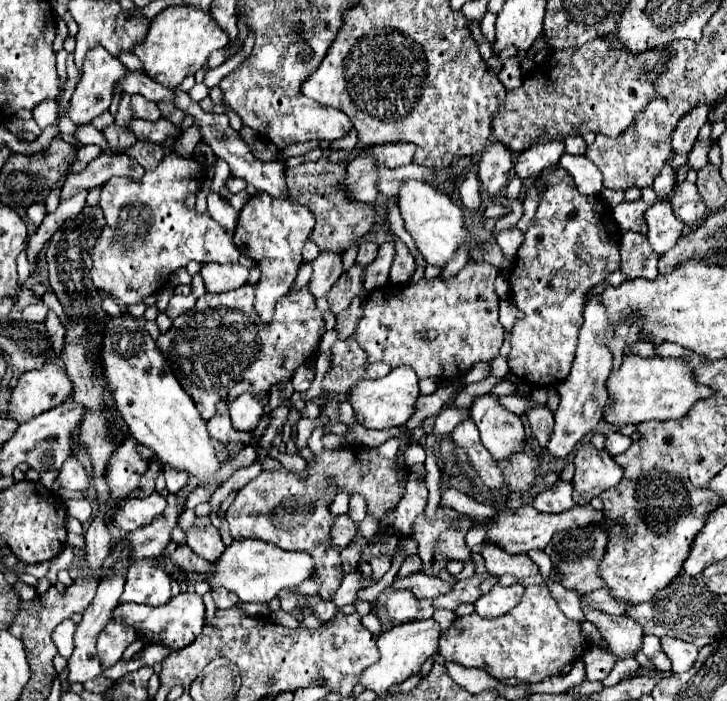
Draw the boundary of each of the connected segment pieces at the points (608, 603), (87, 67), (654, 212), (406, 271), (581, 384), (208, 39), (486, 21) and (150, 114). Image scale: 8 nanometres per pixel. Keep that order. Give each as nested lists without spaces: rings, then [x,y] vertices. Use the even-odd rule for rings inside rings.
[[[604,588],[586,594],[584,602],[586,602],[590,608],[598,610],[598,612],[614,614],[614,616],[622,616],[622,614],[626,614],[626,610],[628,610],[628,606],[620,606],[618,602],[612,602],[612,598],[608,598],[608,592],[604,592]]]
[[[96,46],[94,50],[88,50],[88,54],[84,56],[84,62],[82,62],[80,82],[78,82],[76,92],[70,100],[70,120],[74,124],[88,124],[88,122],[92,122],[92,118],[96,118],[104,110],[108,110],[108,106],[112,102],[112,96],[114,96],[114,84],[126,72],[128,70],[124,68],[124,64],[116,56],[110,56],[106,50],[102,50],[102,46]]]
[[[658,202],[646,212],[648,222],[648,240],[656,254],[664,254],[670,250],[676,240],[682,236],[684,224],[674,216],[670,202]]]
[[[392,234],[392,240],[394,240],[394,246],[396,246],[396,256],[394,256],[394,264],[392,264],[392,270],[390,270],[390,282],[392,284],[408,284],[410,276],[414,274],[414,256],[410,254],[410,250],[406,248],[406,244]]]
[[[594,294],[584,308],[584,324],[580,328],[578,336],[578,348],[576,348],[576,360],[572,364],[572,370],[564,382],[560,382],[558,392],[562,394],[560,406],[554,412],[554,432],[550,434],[550,440],[546,444],[546,450],[554,458],[566,458],[576,444],[594,430],[594,426],[602,420],[602,412],[606,406],[606,396],[604,396],[604,382],[612,370],[612,354],[604,350],[604,346],[596,346],[596,334],[608,326],[604,306],[600,306],[600,294]]]
[[[180,6],[180,8],[166,8],[158,16],[154,16],[150,32],[140,44],[140,50],[136,44],[132,48],[132,54],[140,58],[144,74],[148,74],[152,80],[160,82],[166,88],[176,88],[188,74],[196,74],[200,68],[204,68],[208,56],[214,50],[224,48],[226,44],[228,44],[228,34],[214,24],[210,12]]]
[[[486,12],[486,16],[482,18],[482,26],[480,26],[480,28],[482,28],[482,34],[486,36],[488,44],[492,46],[492,54],[498,56],[500,52],[494,48],[494,42],[496,42],[496,40],[494,40],[494,36],[496,36],[496,32],[494,32],[494,22],[496,22],[496,16],[490,14],[490,12]]]
[[[136,94],[132,96],[132,110],[136,114],[136,118],[142,118],[142,120],[158,120],[160,118],[160,110],[158,110],[158,104],[156,102],[148,102],[144,96]]]

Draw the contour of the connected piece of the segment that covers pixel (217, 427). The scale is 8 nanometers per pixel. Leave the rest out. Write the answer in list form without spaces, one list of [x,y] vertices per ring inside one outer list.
[[[220,400],[216,404],[216,414],[208,420],[208,434],[222,442],[222,444],[228,444],[228,442],[242,442],[244,445],[248,445],[252,438],[251,433],[238,432],[232,428],[232,422],[228,418],[228,406],[226,406],[226,400]]]

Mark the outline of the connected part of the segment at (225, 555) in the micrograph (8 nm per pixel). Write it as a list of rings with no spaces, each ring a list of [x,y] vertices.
[[[256,538],[234,540],[222,552],[222,556],[216,562],[212,562],[212,568],[208,572],[184,570],[184,568],[176,568],[172,572],[166,568],[162,558],[158,558],[156,566],[160,566],[176,582],[192,582],[194,584],[194,582],[206,580],[212,586],[212,590],[228,588],[230,592],[238,594],[240,602],[260,602],[260,604],[270,602],[280,590],[284,590],[288,586],[298,586],[300,582],[304,582],[306,578],[312,576],[312,556],[308,556],[308,552],[286,552],[270,542],[256,540]]]

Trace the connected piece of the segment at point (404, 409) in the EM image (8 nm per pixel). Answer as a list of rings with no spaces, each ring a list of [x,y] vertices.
[[[400,366],[380,380],[360,380],[348,390],[348,398],[354,408],[356,422],[364,424],[370,430],[384,430],[384,428],[406,424],[418,396],[420,396],[418,378],[410,366]]]

